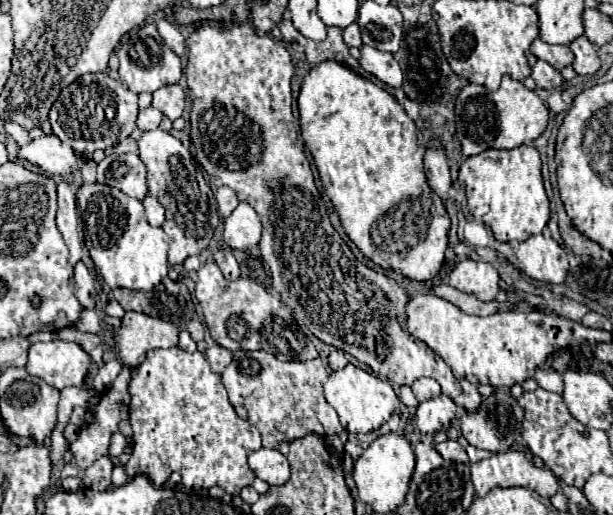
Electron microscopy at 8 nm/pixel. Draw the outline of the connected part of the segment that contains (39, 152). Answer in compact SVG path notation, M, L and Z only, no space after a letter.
M54 134L40 136L20 146L18 158L40 166L50 176L66 176L84 164L84 158L80 158L68 144L60 142L60 138L56 138Z

